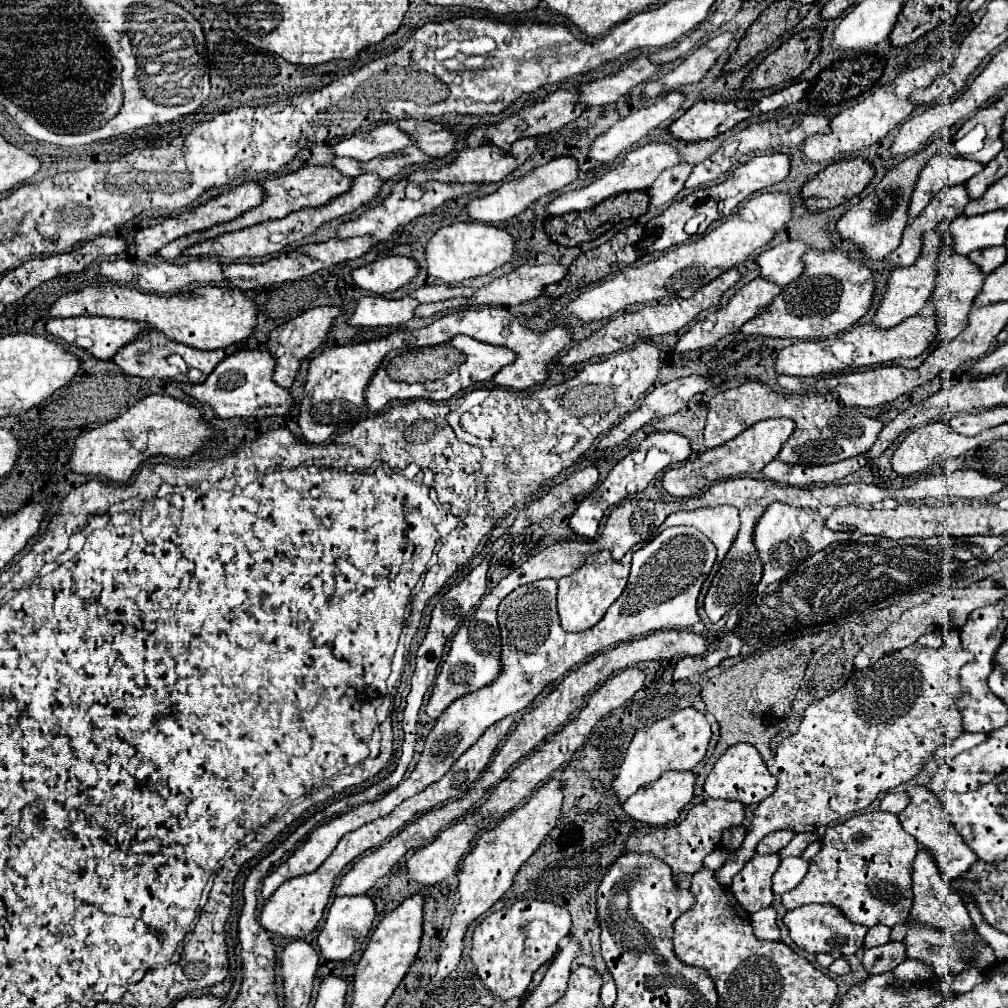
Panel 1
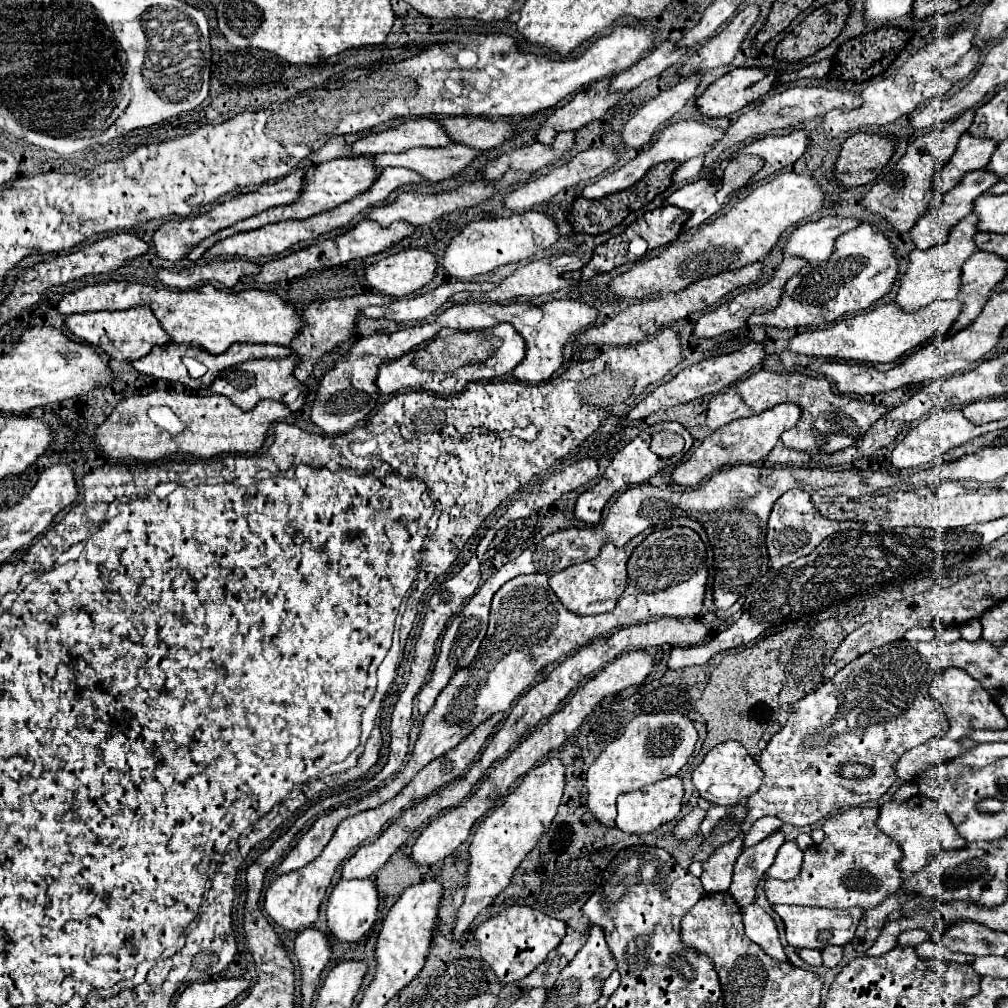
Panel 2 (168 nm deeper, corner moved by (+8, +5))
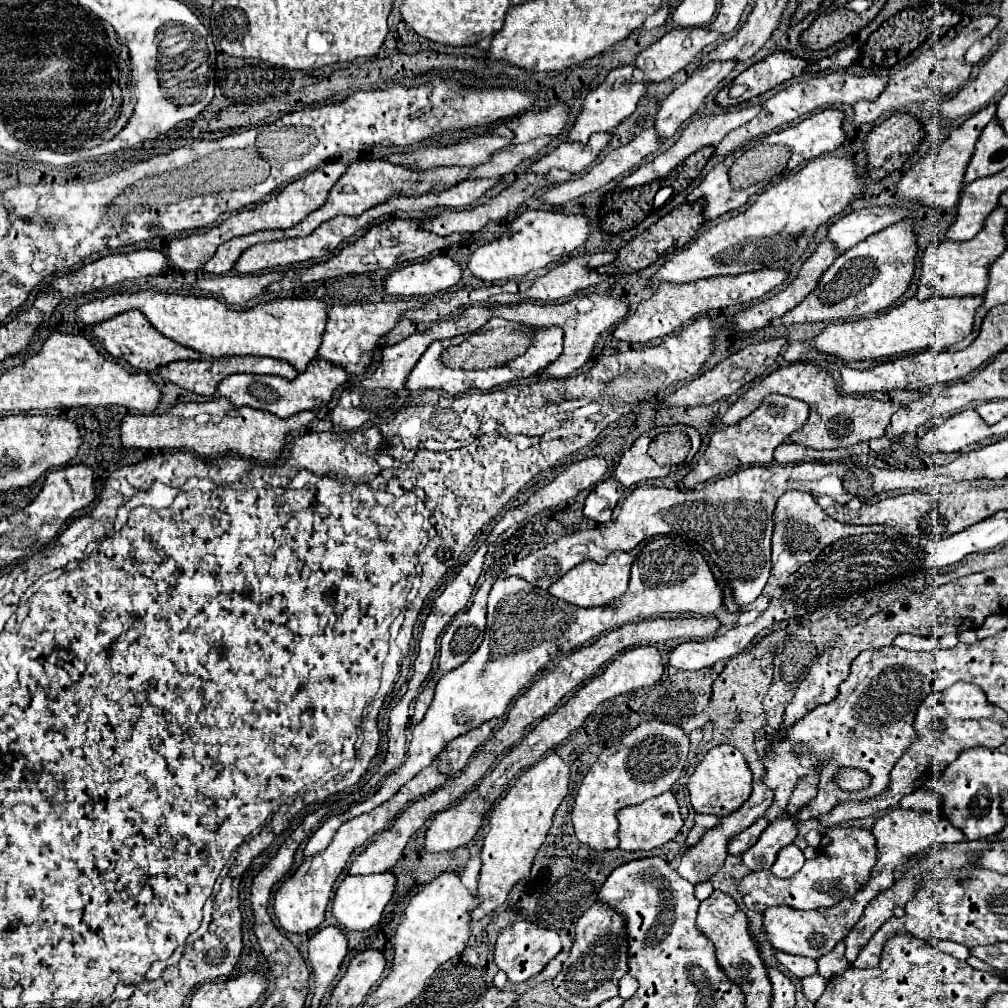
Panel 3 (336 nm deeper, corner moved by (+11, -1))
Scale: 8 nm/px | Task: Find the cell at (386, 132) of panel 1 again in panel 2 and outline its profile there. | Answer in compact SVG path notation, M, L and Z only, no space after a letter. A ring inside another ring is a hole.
M421 117L421 119L409 119L401 125L387 127L385 131L371 133L363 139L357 139L351 145L351 151L355 155L367 155L367 153L399 153L413 147L445 147L449 145L447 133L437 125L437 121Z

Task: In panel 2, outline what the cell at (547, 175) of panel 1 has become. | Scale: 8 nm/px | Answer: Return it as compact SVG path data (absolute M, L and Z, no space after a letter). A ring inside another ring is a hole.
M603 147L603 149L589 149L589 151L581 151L577 155L573 155L569 161L553 167L549 173L545 175L535 175L531 177L527 183L519 185L515 191L511 191L509 195L505 195L503 199L503 207L505 209L511 209L511 211L517 211L517 213L523 213L523 211L529 211L533 209L535 205L539 203L545 203L549 201L553 195L557 195L559 191L571 187L571 185L579 185L581 181L591 181L599 175L603 175L609 167L613 167L617 161L617 153L609 147Z

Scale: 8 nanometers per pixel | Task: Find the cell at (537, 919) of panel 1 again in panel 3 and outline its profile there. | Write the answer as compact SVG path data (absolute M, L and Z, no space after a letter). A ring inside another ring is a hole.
M516 921L500 933L500 937L496 941L494 961L500 969L506 971L510 981L520 983L520 981L530 979L532 975L540 973L548 965L548 961L554 959L560 951L562 951L562 945L560 945L560 937L556 931L542 929L542 927L528 923L528 921Z

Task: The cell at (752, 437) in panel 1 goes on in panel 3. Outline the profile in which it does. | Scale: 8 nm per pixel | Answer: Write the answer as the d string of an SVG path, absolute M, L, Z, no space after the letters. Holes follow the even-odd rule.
M766 395L762 405L752 411L748 417L738 421L732 427L724 427L722 431L710 437L708 449L700 455L696 467L684 477L684 487L694 489L706 481L712 481L730 471L738 471L750 465L770 465L774 461L774 449L782 445L794 431L798 431L808 419L808 405L794 397L784 395Z

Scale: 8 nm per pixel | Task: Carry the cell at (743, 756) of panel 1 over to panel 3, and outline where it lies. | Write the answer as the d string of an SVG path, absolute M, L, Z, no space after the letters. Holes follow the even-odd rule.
M718 745L712 747L706 757L698 763L696 771L690 775L686 785L690 793L690 803L696 813L708 813L716 817L730 815L738 811L752 793L752 773L744 761L744 755L736 751L732 745Z

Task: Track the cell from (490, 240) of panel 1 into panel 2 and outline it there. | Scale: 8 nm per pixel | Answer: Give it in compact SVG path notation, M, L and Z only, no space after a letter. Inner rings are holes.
M537 211L517 213L507 219L479 219L467 223L445 247L441 267L449 277L475 277L489 273L507 263L517 263L521 259L529 259L545 249L549 249L557 241L557 227L551 217Z

